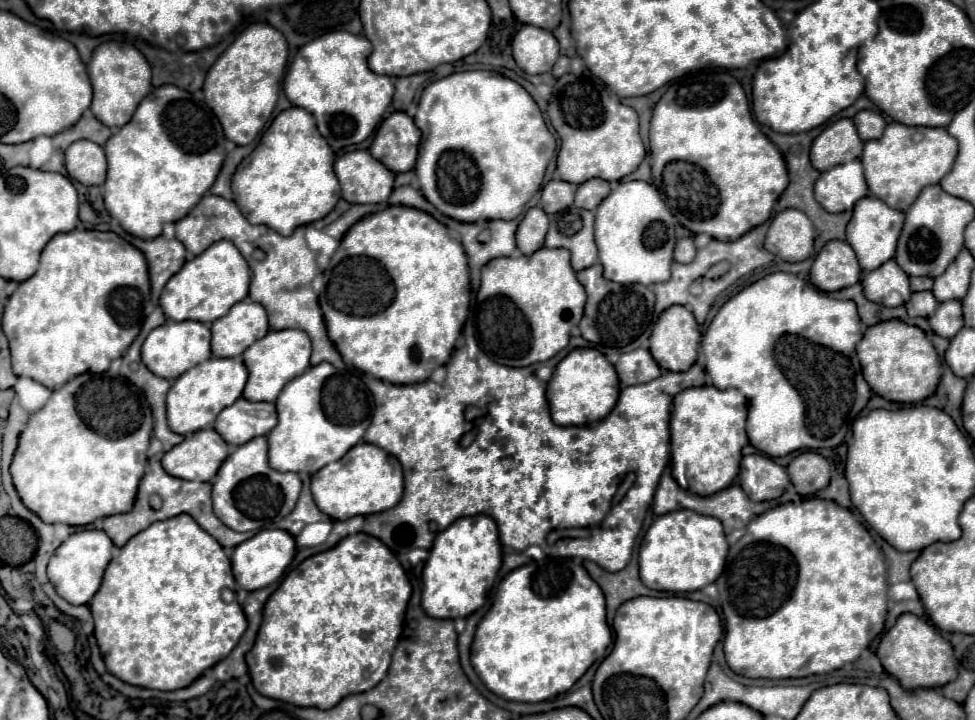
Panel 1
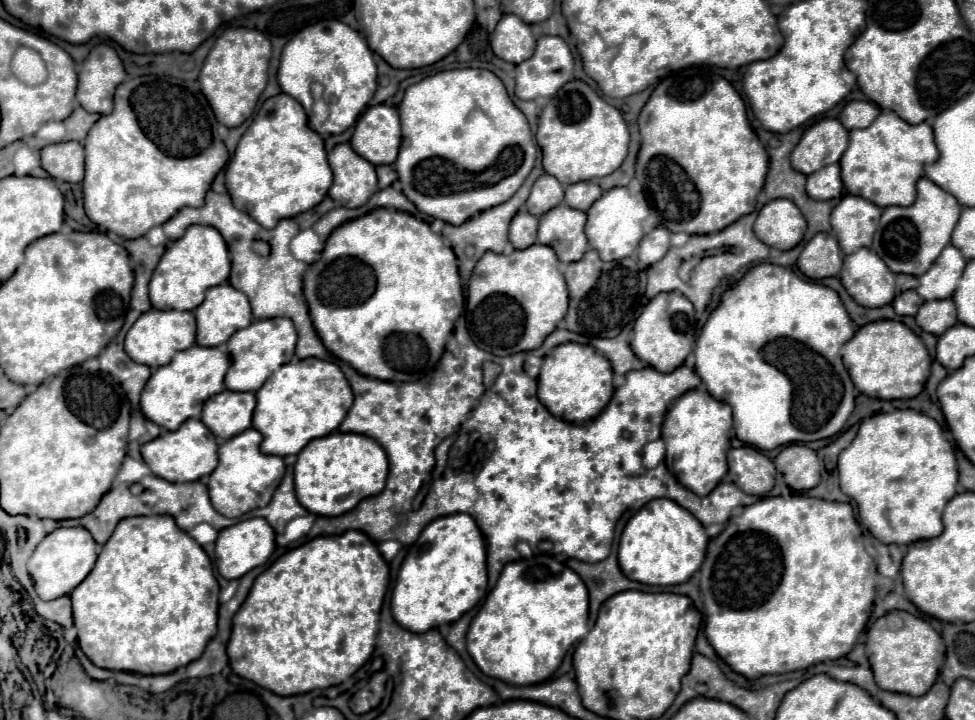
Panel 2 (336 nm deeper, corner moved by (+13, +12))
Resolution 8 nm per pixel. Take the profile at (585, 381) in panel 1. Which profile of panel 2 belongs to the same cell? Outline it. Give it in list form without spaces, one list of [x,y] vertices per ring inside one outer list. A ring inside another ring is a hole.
[[[566,342],[556,346],[542,362],[538,376],[538,398],[558,418],[566,422],[596,418],[614,392],[612,366],[606,356],[588,344]]]

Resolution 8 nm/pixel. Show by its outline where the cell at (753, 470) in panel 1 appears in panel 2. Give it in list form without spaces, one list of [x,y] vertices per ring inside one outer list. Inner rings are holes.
[[[740,446],[728,452],[728,476],[742,492],[762,496],[772,490],[776,468],[760,450]]]

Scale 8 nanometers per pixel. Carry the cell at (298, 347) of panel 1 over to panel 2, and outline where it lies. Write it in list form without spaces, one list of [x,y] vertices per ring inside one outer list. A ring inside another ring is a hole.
[[[290,318],[256,320],[248,328],[238,330],[226,342],[226,350],[232,358],[232,364],[224,378],[226,388],[236,392],[256,392],[276,368],[288,364],[294,358],[294,346],[296,346],[296,330]]]

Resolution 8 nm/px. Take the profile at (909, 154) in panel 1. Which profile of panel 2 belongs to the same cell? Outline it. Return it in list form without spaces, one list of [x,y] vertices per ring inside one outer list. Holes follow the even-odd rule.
[[[882,112],[872,126],[850,132],[850,142],[840,158],[846,192],[864,196],[876,206],[908,206],[916,198],[916,182],[924,174],[924,164],[936,162],[932,128],[926,122],[908,124],[894,112]]]

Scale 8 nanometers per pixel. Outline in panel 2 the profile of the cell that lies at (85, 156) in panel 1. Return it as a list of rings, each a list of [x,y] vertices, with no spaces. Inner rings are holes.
[[[58,142],[42,148],[42,168],[58,180],[84,180],[84,146],[80,142]]]

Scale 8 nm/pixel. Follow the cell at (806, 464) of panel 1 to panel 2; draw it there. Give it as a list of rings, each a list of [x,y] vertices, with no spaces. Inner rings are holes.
[[[802,444],[786,446],[776,458],[774,458],[776,470],[784,476],[784,482],[792,490],[810,490],[820,482],[820,460],[814,450]]]

